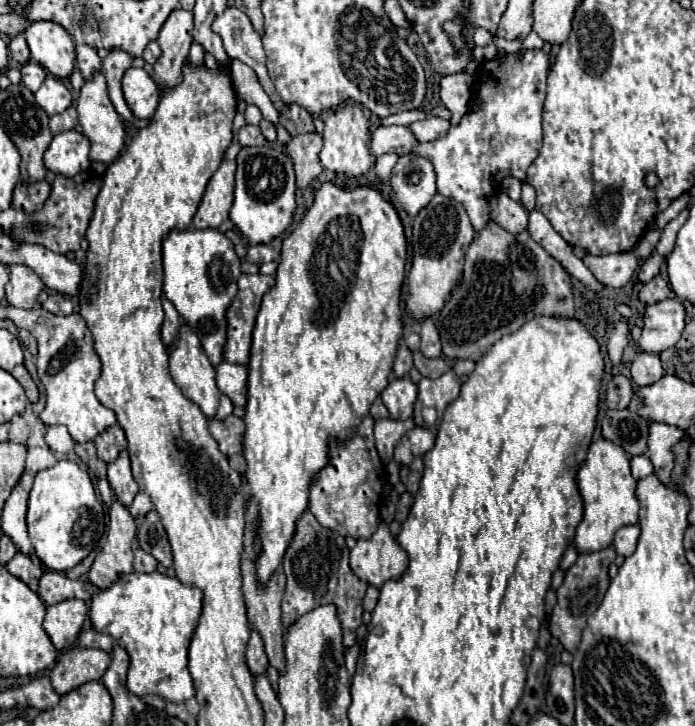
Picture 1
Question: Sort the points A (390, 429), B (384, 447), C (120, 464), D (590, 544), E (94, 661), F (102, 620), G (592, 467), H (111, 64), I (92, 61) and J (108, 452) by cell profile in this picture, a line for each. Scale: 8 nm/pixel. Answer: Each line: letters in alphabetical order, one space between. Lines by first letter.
A B
C
D G
E
F
H
I
J

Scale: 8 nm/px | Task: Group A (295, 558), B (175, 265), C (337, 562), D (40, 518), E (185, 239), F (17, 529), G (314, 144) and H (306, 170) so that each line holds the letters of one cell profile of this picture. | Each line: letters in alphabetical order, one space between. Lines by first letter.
A C
B E
D
F
G H

